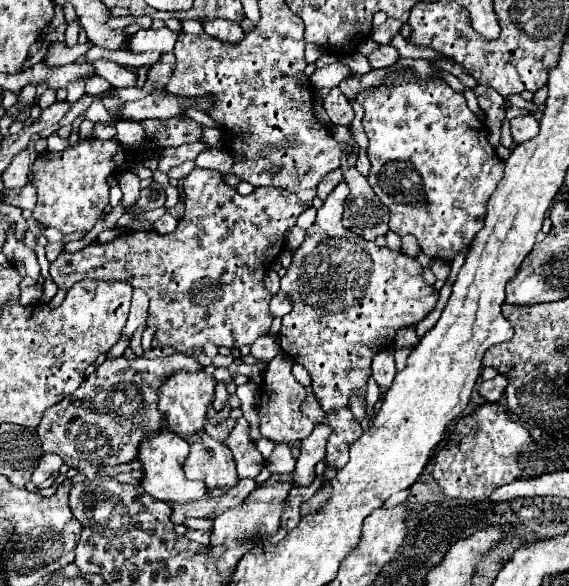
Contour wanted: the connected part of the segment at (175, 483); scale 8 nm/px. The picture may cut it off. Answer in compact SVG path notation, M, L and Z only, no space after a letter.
M167 428L143 436L141 444L139 444L139 452L137 452L137 460L143 464L143 478L141 478L141 486L145 488L147 494L151 494L157 500L165 500L165 502L189 502L189 500L199 500L201 496L205 496L205 484L203 482L189 482L183 476L183 462L189 454L189 444L181 438L175 436L173 432L169 432Z

